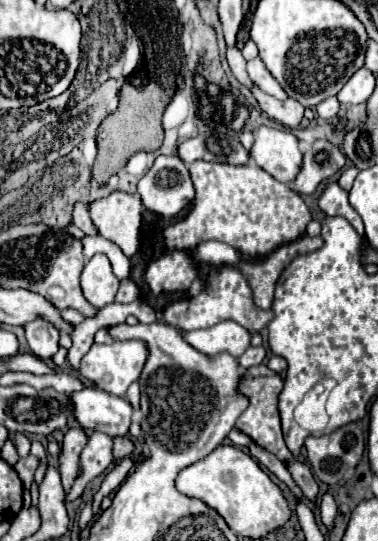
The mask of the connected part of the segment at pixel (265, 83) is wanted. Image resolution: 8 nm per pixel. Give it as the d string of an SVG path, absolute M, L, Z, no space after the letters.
M260 58L250 60L248 66L246 66L246 70L248 70L248 76L252 78L252 82L256 86L260 86L266 94L270 94L270 96L274 96L278 100L288 100L288 94L282 90L282 86L278 84L278 80L266 70L266 66L264 66L264 62Z

